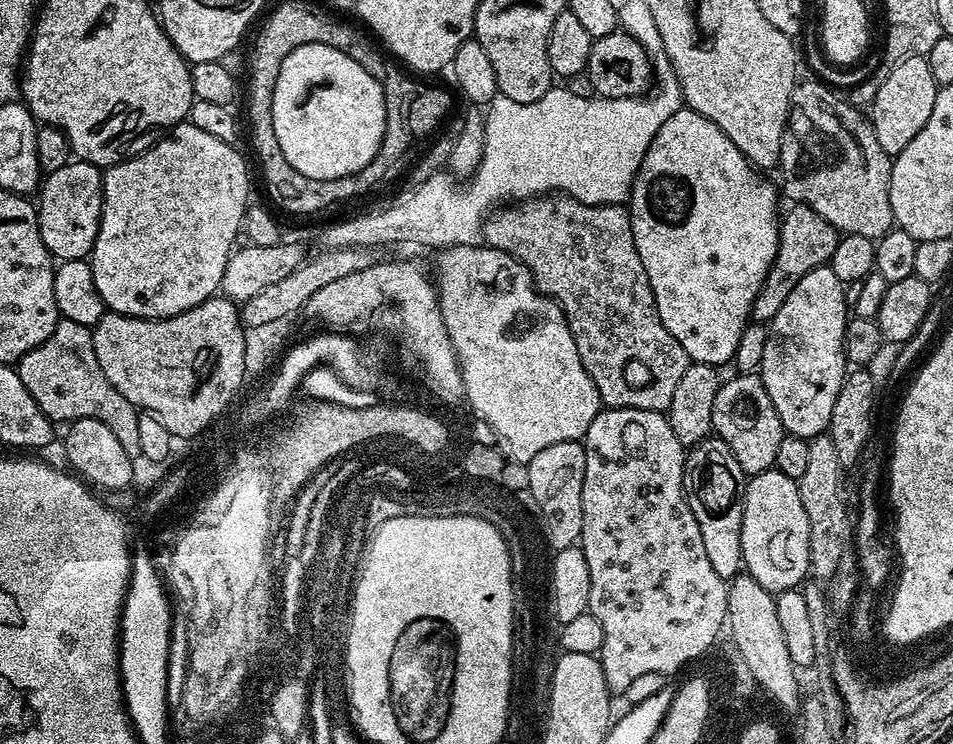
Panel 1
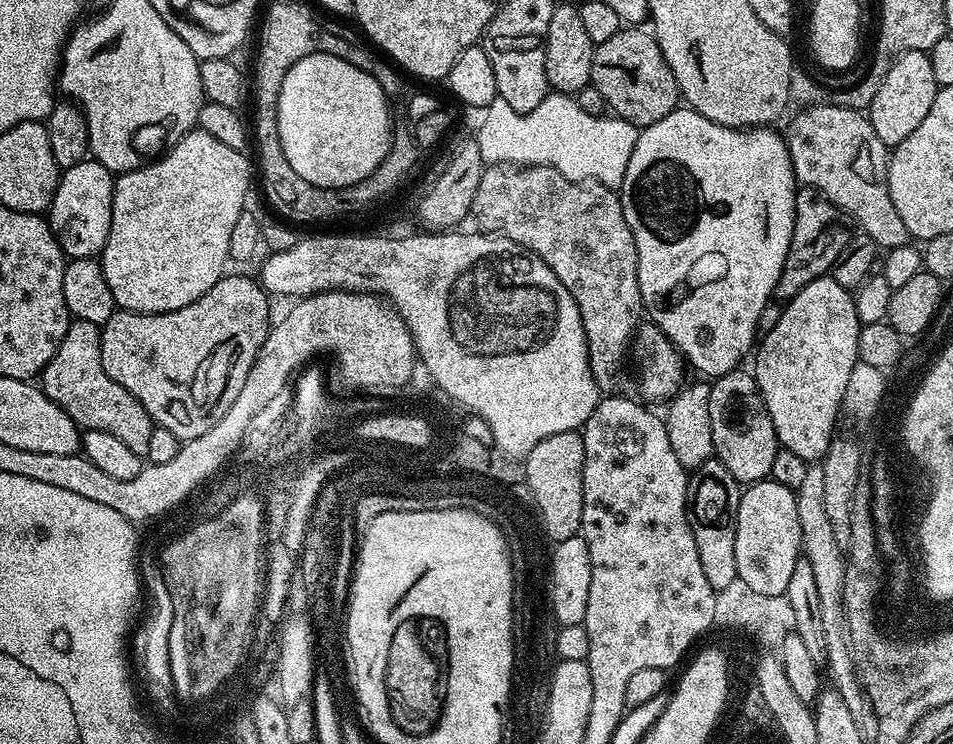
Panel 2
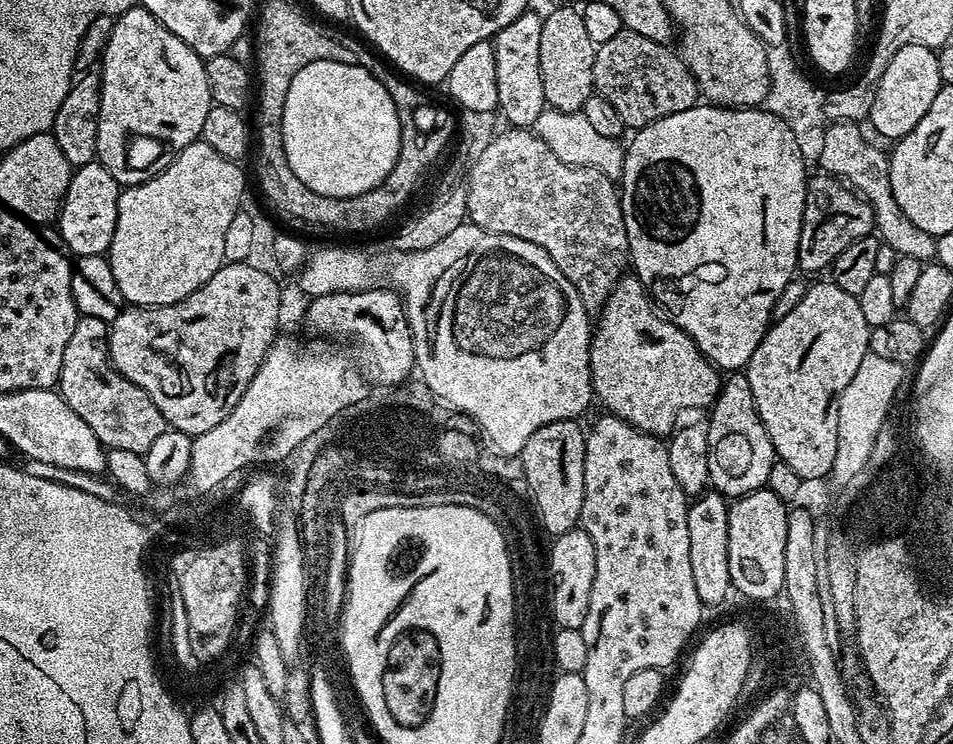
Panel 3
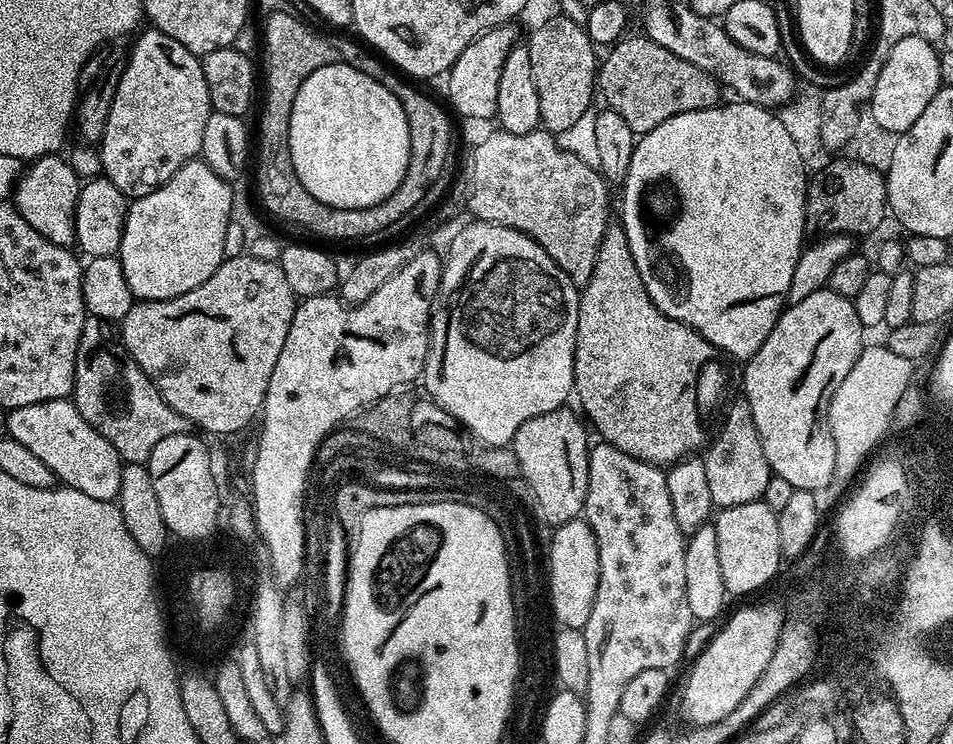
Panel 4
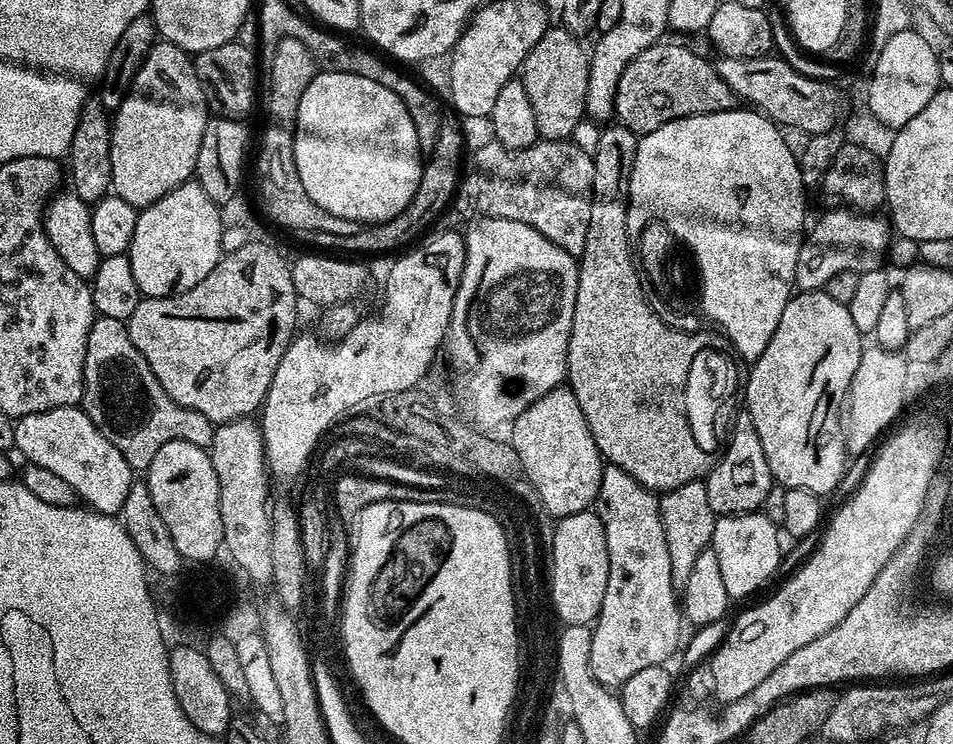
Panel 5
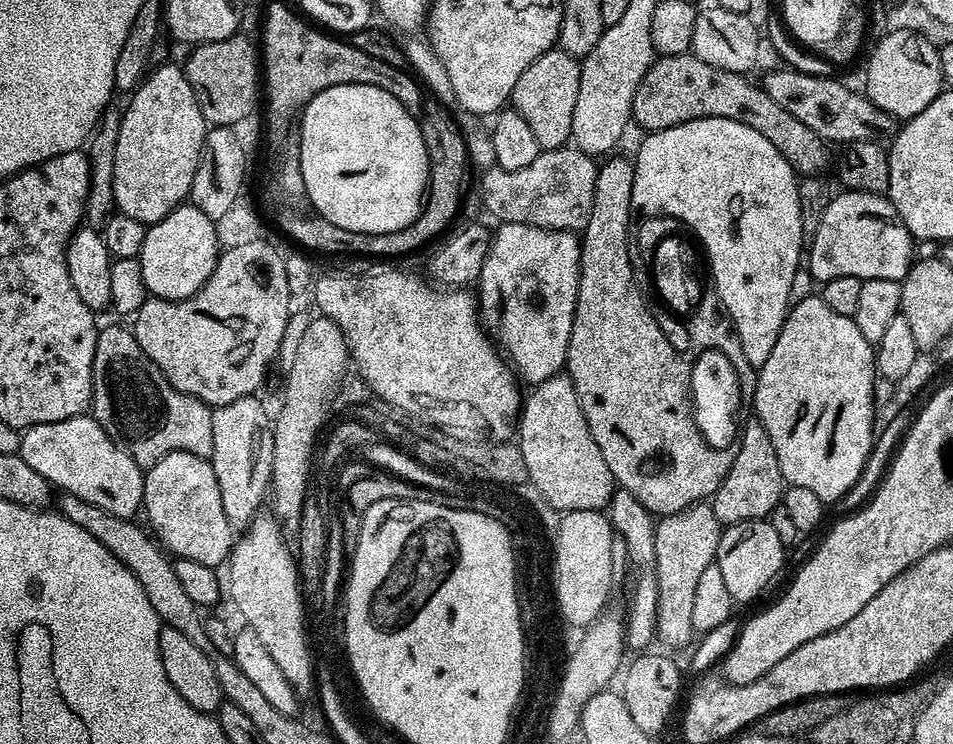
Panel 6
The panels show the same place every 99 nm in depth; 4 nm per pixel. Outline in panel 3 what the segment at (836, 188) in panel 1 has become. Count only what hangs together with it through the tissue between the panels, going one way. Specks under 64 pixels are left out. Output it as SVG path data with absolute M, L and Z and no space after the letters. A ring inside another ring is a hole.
M829 123L824 129L825 142L822 147L819 167L827 175L843 180L849 188L860 193L874 210L876 219L875 231L885 249L893 248L897 257L918 258L922 262L936 259L936 237L926 234L926 230L918 230L906 214L902 214L902 206L892 193L890 186L889 157L884 156L864 137L863 127L859 123Z

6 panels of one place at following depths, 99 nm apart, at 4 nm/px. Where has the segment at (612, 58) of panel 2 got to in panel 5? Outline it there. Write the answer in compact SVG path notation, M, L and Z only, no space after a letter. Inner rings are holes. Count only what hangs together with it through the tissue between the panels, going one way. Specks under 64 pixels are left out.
M652 44L626 70L618 80L616 91L615 119L624 124L637 137L666 126L678 118L709 116L719 112L729 112L737 107L738 98L718 74L715 63L696 52L691 52L684 44Z

